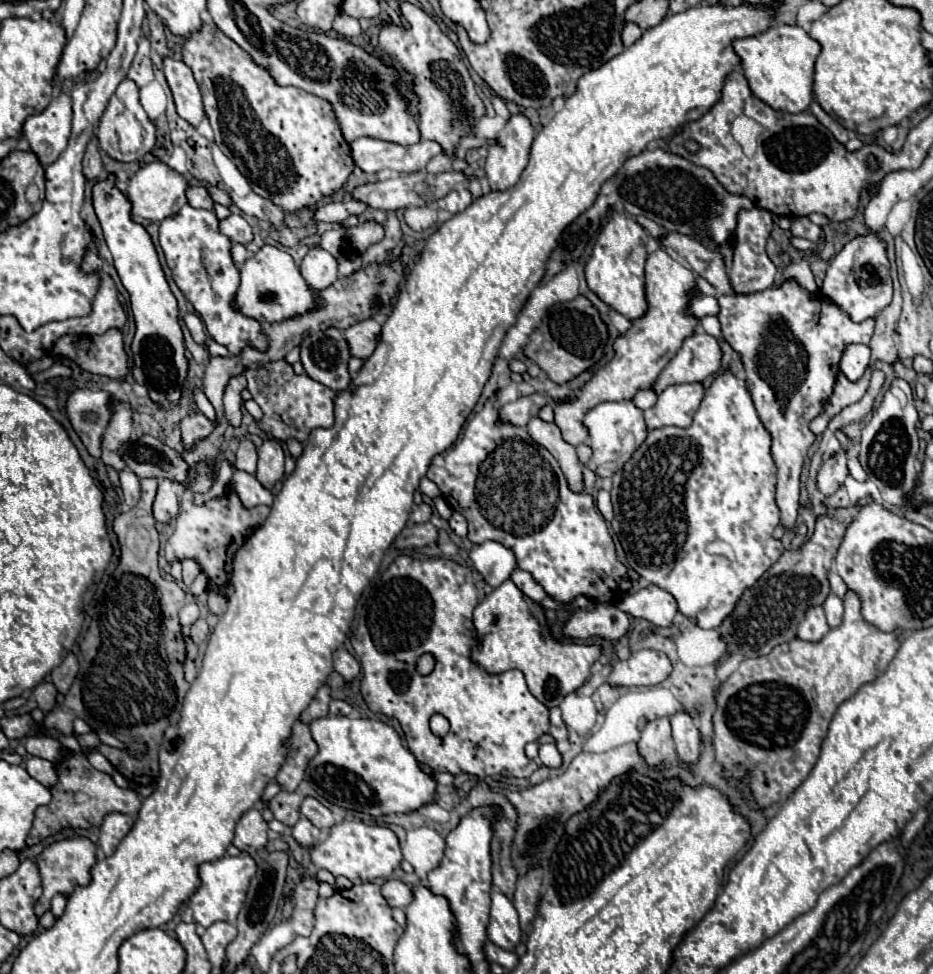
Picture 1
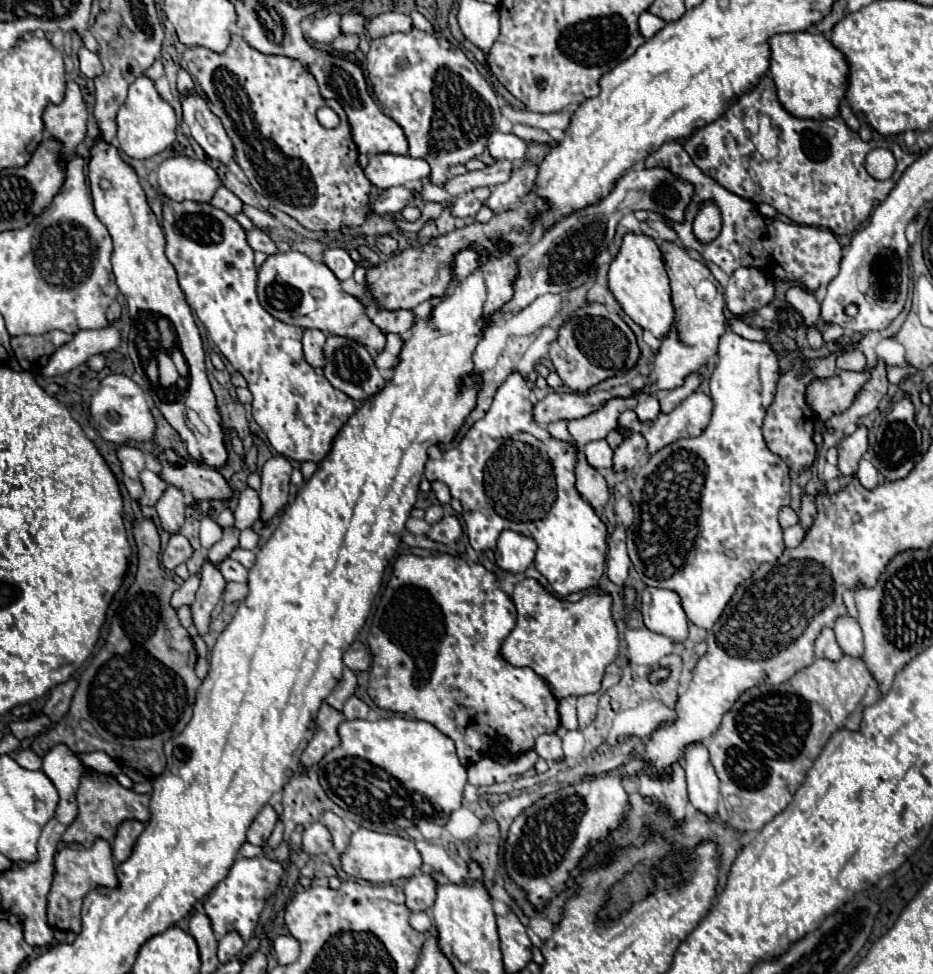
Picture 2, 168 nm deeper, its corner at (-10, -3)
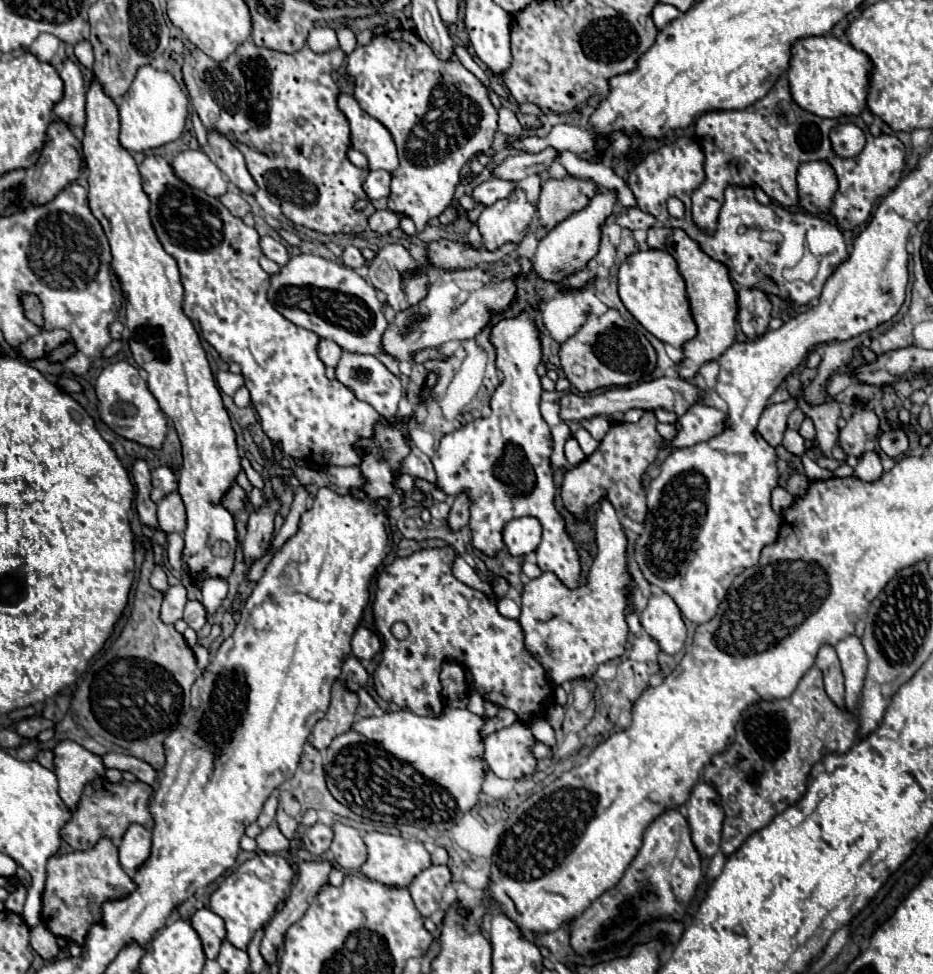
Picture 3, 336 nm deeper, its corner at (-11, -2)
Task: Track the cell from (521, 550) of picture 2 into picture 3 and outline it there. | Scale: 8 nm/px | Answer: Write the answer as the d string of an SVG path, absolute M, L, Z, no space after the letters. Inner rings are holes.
M533 516L515 518L505 526L505 544L513 556L525 556L537 550L541 542L541 524Z

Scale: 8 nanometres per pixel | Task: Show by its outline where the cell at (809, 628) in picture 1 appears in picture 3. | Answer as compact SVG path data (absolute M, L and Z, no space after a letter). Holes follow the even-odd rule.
M821 646L819 654L815 658L815 666L823 672L827 696L833 700L833 704L837 708L845 708L845 704L843 704L843 696L845 696L843 674L841 674L841 664L839 664L835 648L833 646Z

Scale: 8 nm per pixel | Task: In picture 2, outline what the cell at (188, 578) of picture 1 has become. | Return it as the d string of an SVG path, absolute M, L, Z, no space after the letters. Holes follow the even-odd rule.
M194 573L190 575L190 579L186 579L180 589L172 595L172 607L178 609L182 605L192 605L194 599L196 599L196 591L200 587L200 573Z

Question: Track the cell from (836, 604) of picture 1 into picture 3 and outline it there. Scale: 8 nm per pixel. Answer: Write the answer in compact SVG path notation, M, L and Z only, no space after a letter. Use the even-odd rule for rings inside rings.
M857 636L843 638L835 646L835 650L841 660L841 668L845 676L845 706L851 714L855 714L861 688L863 688L863 680L865 680L865 672L867 672L867 656Z

